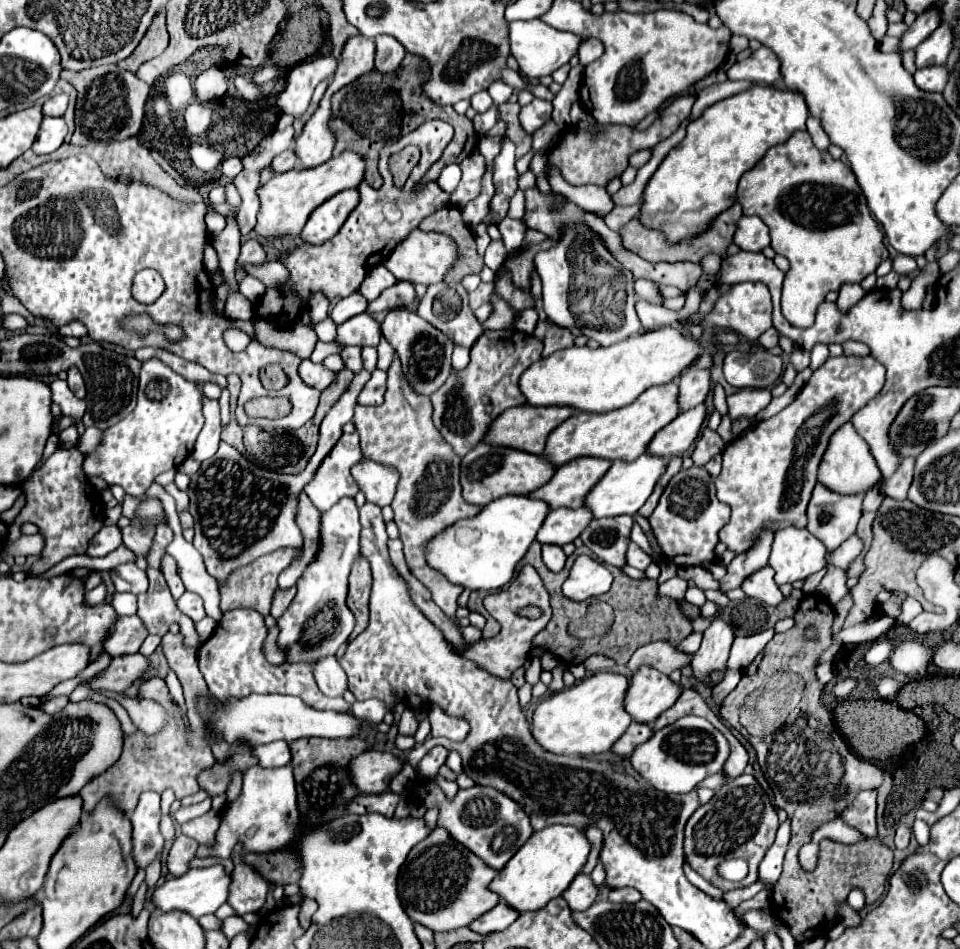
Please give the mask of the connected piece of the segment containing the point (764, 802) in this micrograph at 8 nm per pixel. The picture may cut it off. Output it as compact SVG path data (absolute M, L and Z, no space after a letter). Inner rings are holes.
M743 773L737 779L731 779L729 783L725 783L719 791L715 789L715 795L711 797L711 801L701 805L689 817L685 825L685 861L711 885L723 891L747 887L755 883L757 867L765 851L773 845L777 827L779 827L777 811L773 809L769 797L765 795L765 791L761 789L761 785L755 781L753 775ZM735 857L743 857L749 863L749 875L739 883L725 881L723 877L719 877L715 869L717 863L725 859L735 859Z

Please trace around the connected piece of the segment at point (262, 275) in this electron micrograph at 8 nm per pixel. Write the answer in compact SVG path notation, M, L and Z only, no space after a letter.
M269 261L260 266L245 266L246 272L266 286L278 286L285 283L289 277L288 270L279 261Z

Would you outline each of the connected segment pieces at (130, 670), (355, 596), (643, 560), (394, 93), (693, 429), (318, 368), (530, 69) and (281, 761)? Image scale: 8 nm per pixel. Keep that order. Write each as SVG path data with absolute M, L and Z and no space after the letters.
M135 653L135 655L123 655L111 659L111 665L103 671L103 675L95 677L91 681L93 689L111 689L111 691L125 691L129 689L137 679L141 679L151 661L147 655Z
M362 555L356 557L348 581L347 605L355 615L355 629L351 633L351 639L353 639L367 627L367 621L369 621L368 602L372 576L369 562Z
M631 541L629 547L627 547L627 565L635 567L635 569L639 569L639 571L645 571L645 569L649 567L649 563L651 563L649 555L643 553L643 551Z
M407 52L405 59L399 65L399 71L395 71L395 75L393 73L381 75L379 71L373 69L371 73L365 73L363 77L355 79L351 85L345 85L343 89L339 89L339 93L331 97L329 129L333 131L337 139L333 157L337 157L343 151L355 151L363 155L363 159L367 161L365 181L375 189L383 185L381 175L377 171L377 159L379 159L379 151L385 145L385 139L401 137L417 129L417 125L425 123L427 119L441 119L441 121L451 123L455 129L455 135L451 143L447 145L447 149L443 151L441 158L417 183L416 189L423 189L429 182L436 181L446 165L449 165L451 161L457 161L457 157L467 157L473 151L473 123L465 115L459 115L449 105L435 105L423 93L423 81L429 78L430 72L431 67L425 59Z
M697 405L675 417L675 421L667 423L667 429L655 433L655 441L647 445L647 453L655 453L655 457L673 457L683 455L697 439L701 423L705 419L705 405Z
M303 359L301 365L299 365L299 377L301 377L307 385L323 391L323 389L329 387L329 383L335 379L335 373L329 371L329 369L325 369L321 363L313 363L313 361L309 361L309 359Z
M535 19L535 21L511 21L509 23L509 43L511 43L511 55L517 59L521 71L529 75L531 79L551 75L561 65L569 63L569 59L577 53L579 43L583 37L575 33L565 33L559 29L553 29L551 25Z
M273 741L267 745L259 745L255 749L255 757L259 757L261 767L283 767L291 763L291 751L285 741Z

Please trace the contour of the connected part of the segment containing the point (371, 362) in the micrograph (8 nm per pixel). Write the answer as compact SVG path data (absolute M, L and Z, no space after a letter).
M363 347L361 352L363 360L363 369L371 371L375 369L375 361L377 361L377 350L374 347Z

